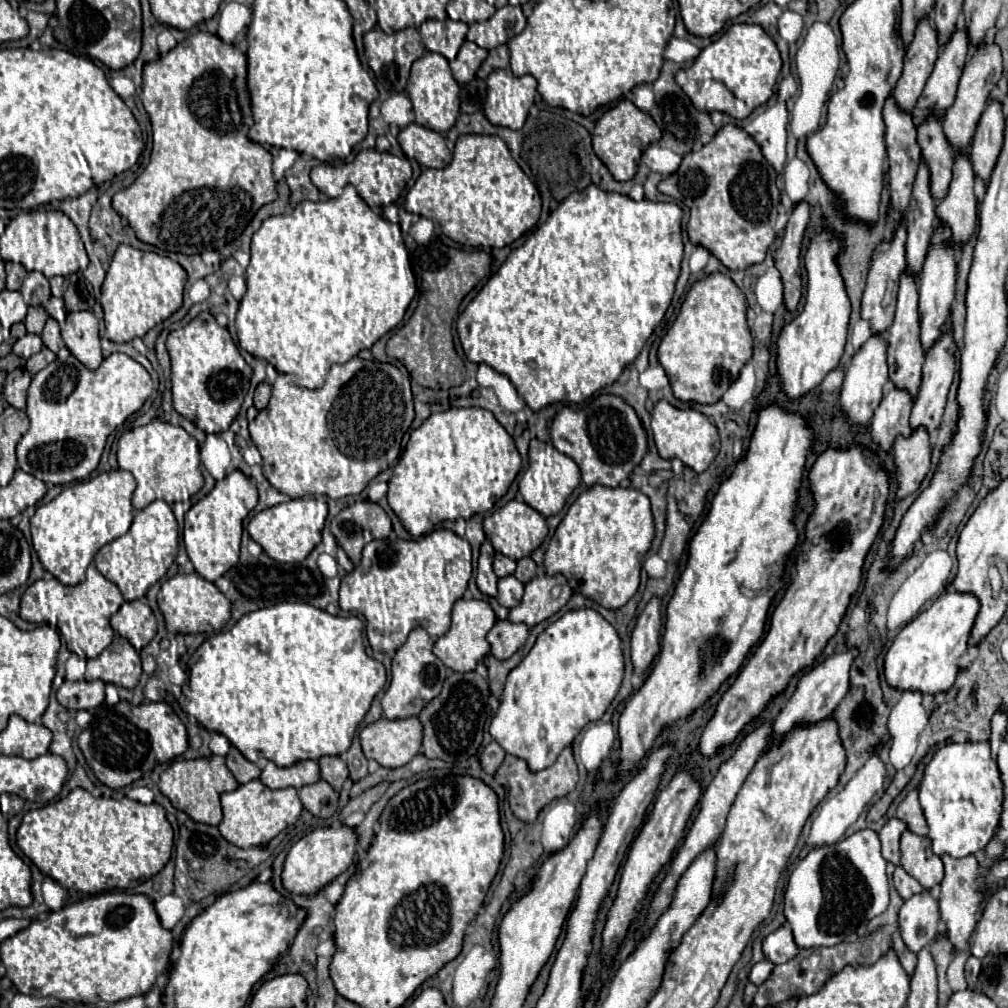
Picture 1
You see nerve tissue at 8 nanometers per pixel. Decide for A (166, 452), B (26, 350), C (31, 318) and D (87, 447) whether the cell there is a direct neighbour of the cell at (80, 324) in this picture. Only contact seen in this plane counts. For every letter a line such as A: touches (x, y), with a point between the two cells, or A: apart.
A: apart
B: apart
C: apart
D: touches (85, 365)

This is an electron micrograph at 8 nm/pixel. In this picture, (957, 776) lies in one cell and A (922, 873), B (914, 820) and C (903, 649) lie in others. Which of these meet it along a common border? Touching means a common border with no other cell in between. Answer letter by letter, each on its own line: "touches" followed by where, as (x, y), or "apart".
A: touches (931, 846)
B: touches (922, 811)
C: apart

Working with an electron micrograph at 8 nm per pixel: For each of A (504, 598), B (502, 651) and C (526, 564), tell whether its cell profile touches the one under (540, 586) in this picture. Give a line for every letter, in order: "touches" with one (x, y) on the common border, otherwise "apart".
A: touches (520, 599)
B: touches (518, 622)
C: touches (532, 577)

